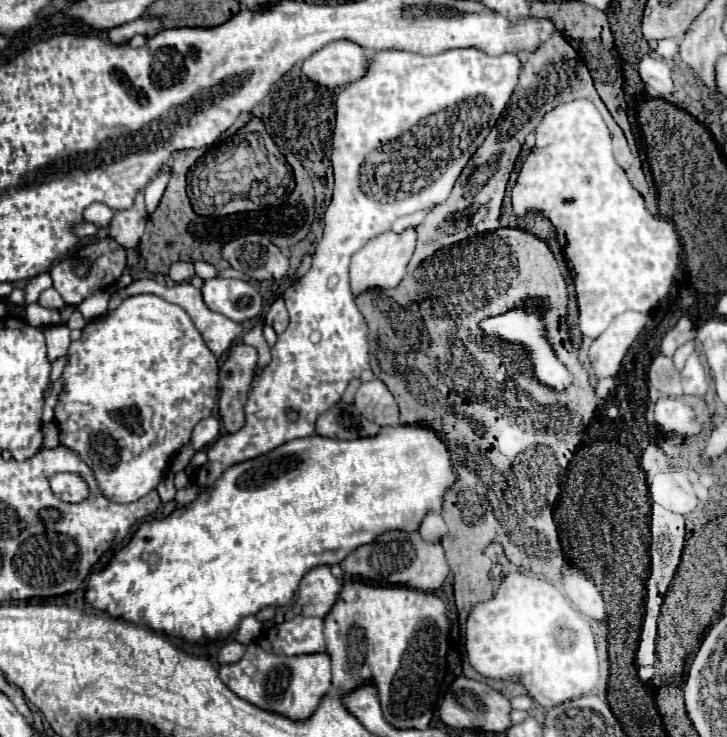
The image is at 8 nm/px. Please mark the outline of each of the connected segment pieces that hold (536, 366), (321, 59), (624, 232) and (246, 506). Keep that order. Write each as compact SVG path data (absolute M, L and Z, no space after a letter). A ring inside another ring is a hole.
M526 298L522 306L518 308L510 308L502 314L496 314L496 316L488 316L484 320L478 322L478 328L488 334L488 336L494 336L494 338L500 338L504 342L510 342L510 344L518 344L526 354L528 354L528 360L532 364L532 376L534 380L538 380L542 386L548 386L552 390L566 390L570 388L572 384L572 374L570 370L564 366L564 362L556 356L554 348L552 348L552 342L548 338L548 332L544 328L544 316L548 312L548 304L544 298Z
M334 40L314 52L302 64L302 72L320 86L338 88L360 80L368 64L370 56L362 46L350 40Z
M574 100L556 106L544 116L536 128L536 146L526 158L518 182L512 188L512 206L520 216L530 210L542 212L554 224L560 246L566 246L562 252L576 286L580 306L578 326L582 336L598 338L610 326L612 318L626 310L646 314L670 292L680 264L680 236L670 220L648 212L642 194L630 184L626 172L616 164L608 124L590 100Z
M398 424L396 428L384 426L380 428L380 432L376 436L370 438L354 438L354 440L336 440L336 438L324 438L324 436L308 436L308 438L296 438L292 442L286 442L282 446L278 446L276 450L268 452L266 458L254 458L242 464L236 464L232 468L228 468L214 484L212 488L204 490L198 500L194 500L192 504L180 508L178 512L174 512L168 518L162 520L150 520L144 522L138 532L134 534L134 538L130 540L130 544L126 548L122 548L108 564L108 568L104 568L102 572L90 574L88 578L88 592L86 592L86 600L98 608L108 612L110 616L120 616L128 622L134 624L146 624L146 628L164 632L168 636L178 636L184 640L192 640L192 642L200 642L200 640L220 640L220 638L228 638L240 624L242 618L246 616L254 616L256 612L260 612L266 606L286 606L294 600L294 594L298 590L298 584L302 580L302 576L316 568L316 566L332 566L332 564L340 564L348 554L352 554L358 546L370 544L374 542L380 534L388 532L388 530L402 530L402 532L418 532L420 522L424 520L426 514L430 512L442 512L442 504L444 504L444 496L448 494L448 490L456 484L458 474L452 468L452 458L450 458L450 450L444 444L444 440L440 438L440 432L424 426L424 424Z

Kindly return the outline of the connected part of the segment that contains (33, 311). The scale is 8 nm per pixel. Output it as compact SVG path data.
M32 304L26 310L26 322L36 328L38 326L52 326L52 324L60 324L62 316L58 310L48 310L48 308L42 308L40 304Z

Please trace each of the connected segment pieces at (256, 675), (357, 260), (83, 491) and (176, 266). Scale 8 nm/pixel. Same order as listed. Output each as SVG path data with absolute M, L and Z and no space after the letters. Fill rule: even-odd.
M250 644L242 660L234 664L224 664L220 666L218 672L220 672L220 680L240 698L264 710L272 710L296 720L314 714L320 698L330 690L330 676L332 676L330 658L326 652L280 656L280 654L264 652L258 644Z
M406 228L404 232L382 232L380 236L372 238L364 248L360 248L352 256L350 264L350 286L354 294L360 294L372 286L380 288L396 288L400 284L400 278L406 274L406 266L414 254L416 248L416 230Z
M56 474L50 486L54 494L66 502L82 502L88 496L88 486L78 474Z
M174 262L168 275L174 282L190 280L194 276L194 264L190 264L190 262Z

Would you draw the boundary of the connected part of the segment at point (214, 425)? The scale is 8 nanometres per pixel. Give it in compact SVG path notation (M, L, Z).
M214 416L200 420L194 426L194 432L192 432L192 438L190 438L190 446L194 450L204 450L206 446L210 446L218 438L218 430L220 430L220 422Z

